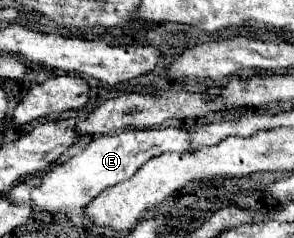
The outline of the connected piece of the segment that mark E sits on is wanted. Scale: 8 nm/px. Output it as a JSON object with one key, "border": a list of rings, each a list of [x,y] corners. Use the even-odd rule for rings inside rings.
{"border":[[[155,128],[155,130],[127,130],[117,136],[99,136],[87,144],[83,152],[73,156],[69,162],[55,166],[51,172],[41,176],[41,186],[33,188],[33,212],[35,214],[57,214],[57,212],[81,212],[107,186],[115,186],[129,180],[149,158],[163,152],[185,152],[187,134],[179,128]]]}

